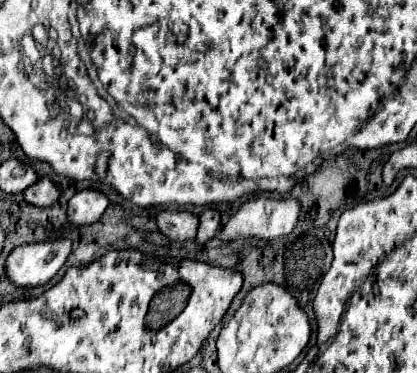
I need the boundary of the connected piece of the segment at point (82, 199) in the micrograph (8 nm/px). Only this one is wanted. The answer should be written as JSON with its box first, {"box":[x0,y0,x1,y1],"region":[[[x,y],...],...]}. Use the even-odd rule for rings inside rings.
{"box":[68,189,108,227],"region":[[[96,189],[78,191],[68,205],[68,219],[72,225],[84,227],[98,221],[108,207],[108,197]]]}

